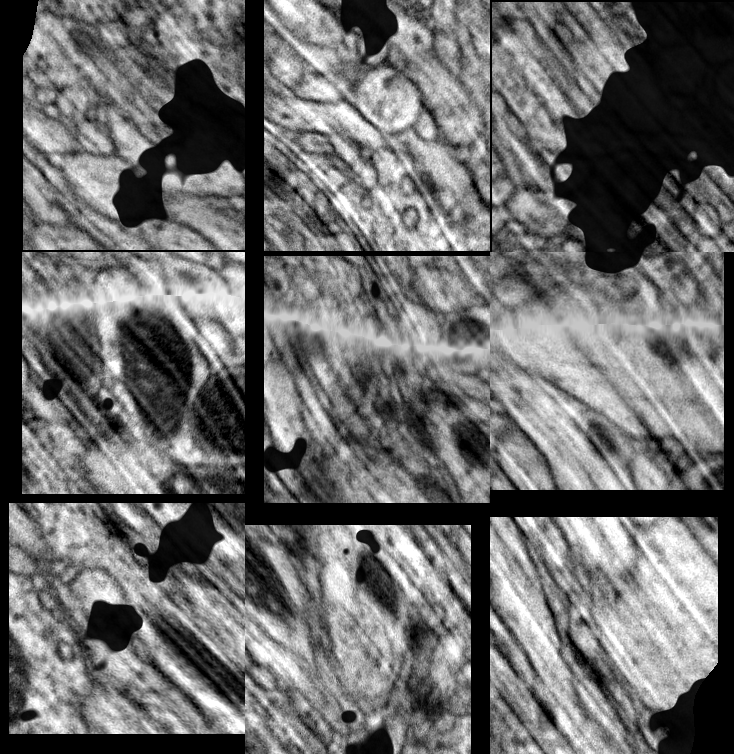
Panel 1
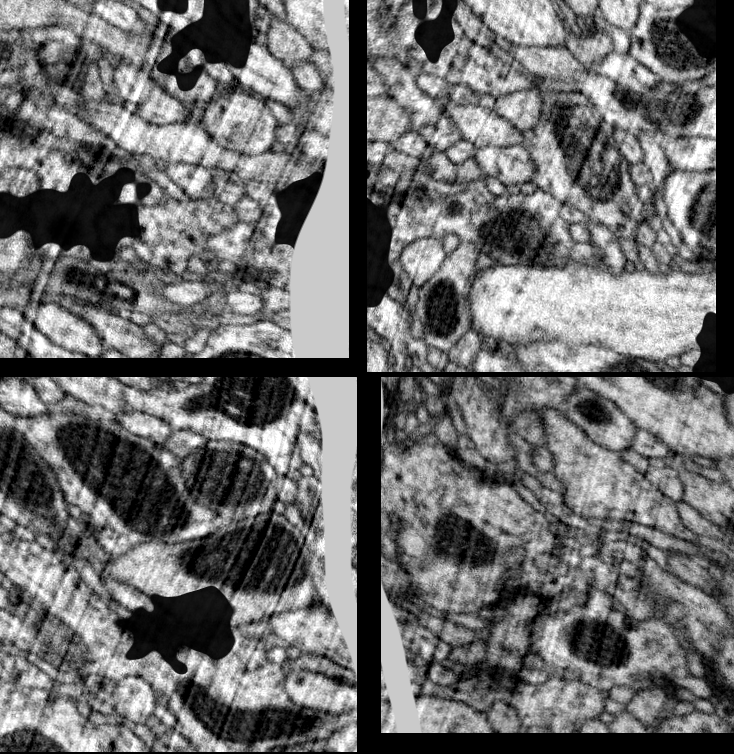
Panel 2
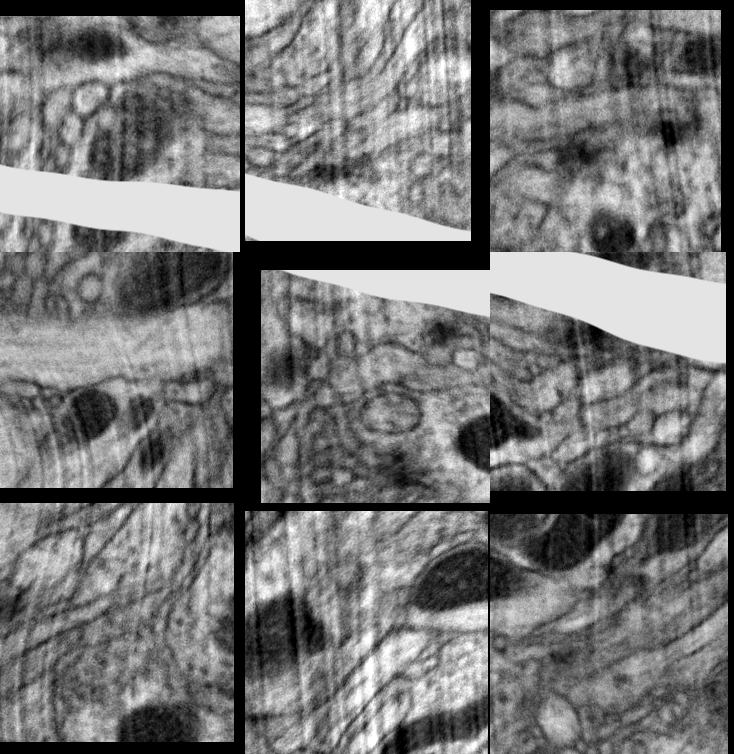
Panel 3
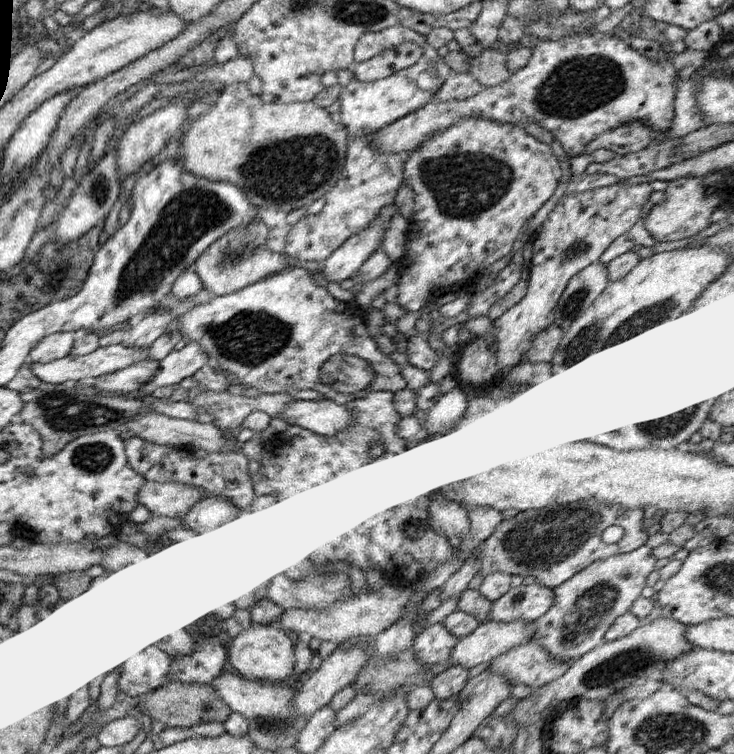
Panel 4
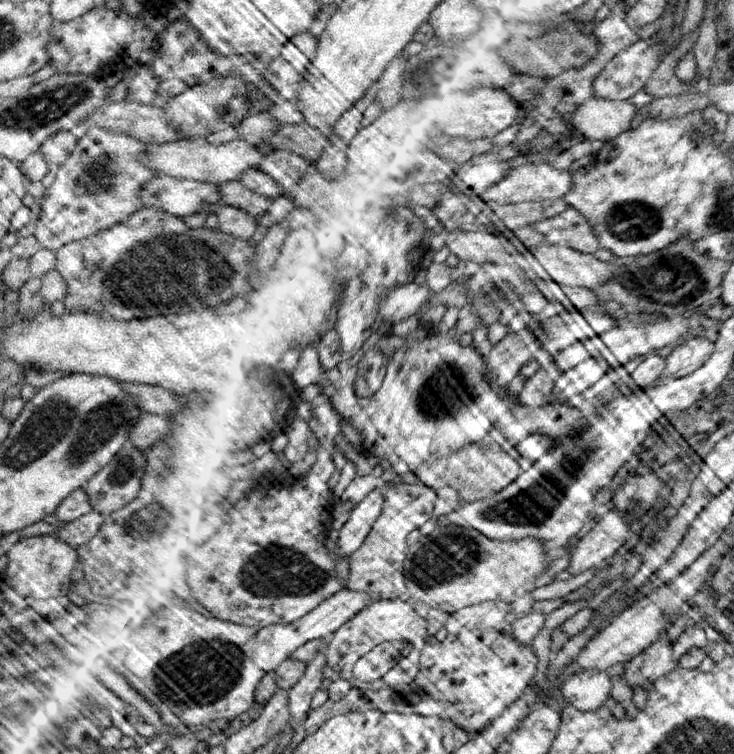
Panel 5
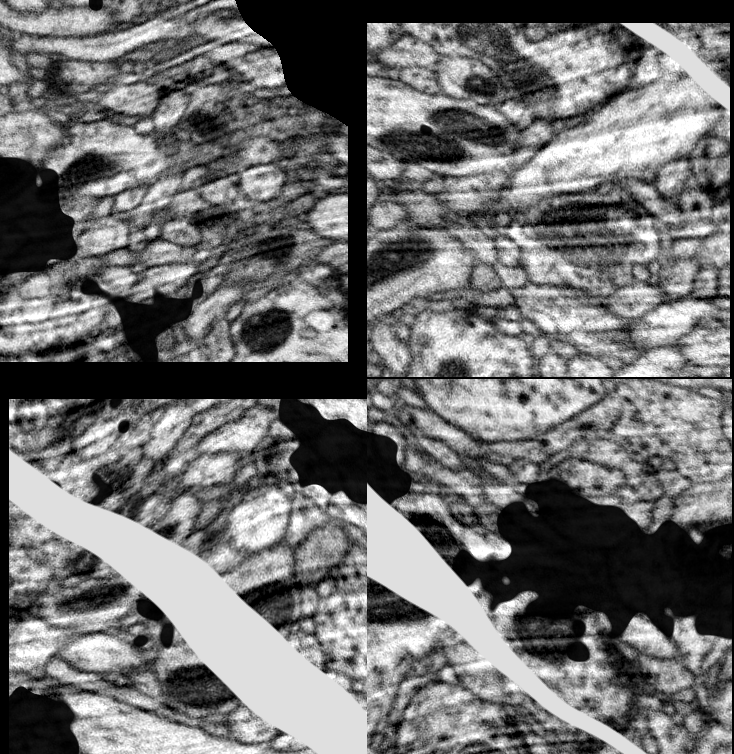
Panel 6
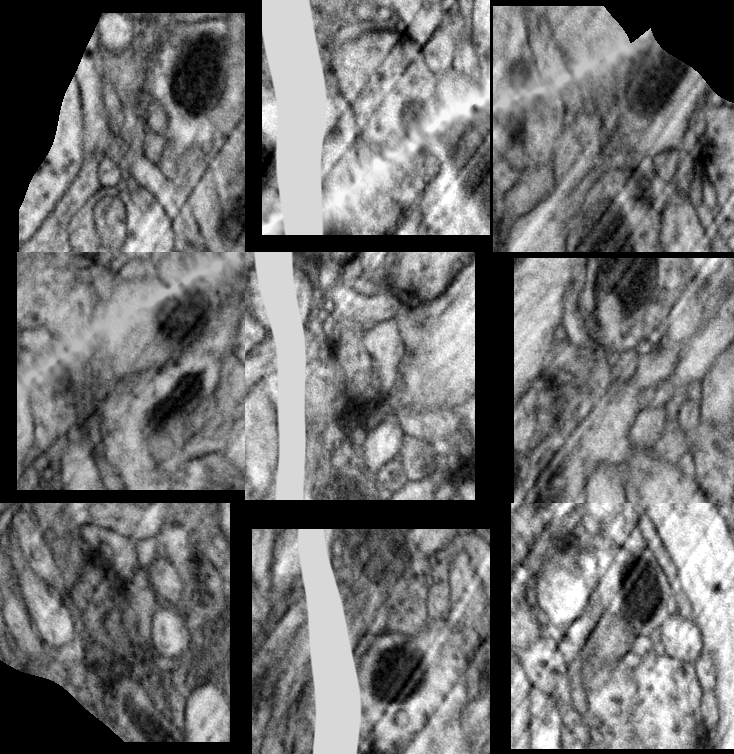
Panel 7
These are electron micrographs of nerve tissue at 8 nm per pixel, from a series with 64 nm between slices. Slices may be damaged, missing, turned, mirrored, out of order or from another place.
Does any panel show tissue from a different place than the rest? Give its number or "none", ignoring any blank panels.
none

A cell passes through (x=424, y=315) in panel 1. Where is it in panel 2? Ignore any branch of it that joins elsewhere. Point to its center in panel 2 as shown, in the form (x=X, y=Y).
(x=385, y=318)

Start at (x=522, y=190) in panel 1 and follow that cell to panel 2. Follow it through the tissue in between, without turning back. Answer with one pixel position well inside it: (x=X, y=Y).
(x=511, y=166)

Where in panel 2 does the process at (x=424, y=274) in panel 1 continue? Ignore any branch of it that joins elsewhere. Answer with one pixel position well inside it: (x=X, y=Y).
(x=421, y=261)

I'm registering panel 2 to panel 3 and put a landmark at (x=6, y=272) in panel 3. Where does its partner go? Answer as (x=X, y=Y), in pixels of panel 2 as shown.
(x=677, y=246)

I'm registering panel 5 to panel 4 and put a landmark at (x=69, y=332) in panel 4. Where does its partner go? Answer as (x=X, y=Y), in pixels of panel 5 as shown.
(x=667, y=378)

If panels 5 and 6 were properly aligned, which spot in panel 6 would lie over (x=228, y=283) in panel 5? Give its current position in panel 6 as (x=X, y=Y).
(x=630, y=207)

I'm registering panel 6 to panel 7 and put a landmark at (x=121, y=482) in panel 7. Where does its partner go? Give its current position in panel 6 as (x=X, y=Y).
(x=140, y=135)

